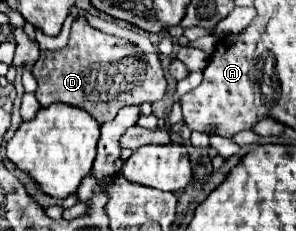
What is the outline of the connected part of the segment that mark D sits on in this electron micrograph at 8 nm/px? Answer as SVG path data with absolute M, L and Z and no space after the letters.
M85 19L73 23L65 49L41 51L31 73L39 83L35 95L41 107L49 107L49 103L67 103L87 111L99 125L113 121L121 107L155 103L167 91L167 79L155 53L143 53L125 39L105 35L93 29Z

